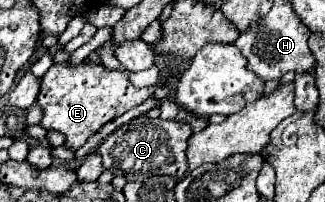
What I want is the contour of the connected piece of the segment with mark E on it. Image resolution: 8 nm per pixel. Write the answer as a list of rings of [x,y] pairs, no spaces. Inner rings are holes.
[[[54,64],[40,78],[40,94],[36,98],[36,104],[42,108],[40,126],[64,134],[64,146],[76,152],[94,132],[100,130],[100,126],[142,104],[152,94],[154,88],[134,88],[126,74],[118,70],[106,70],[96,64],[80,64],[76,68],[68,64]]]

